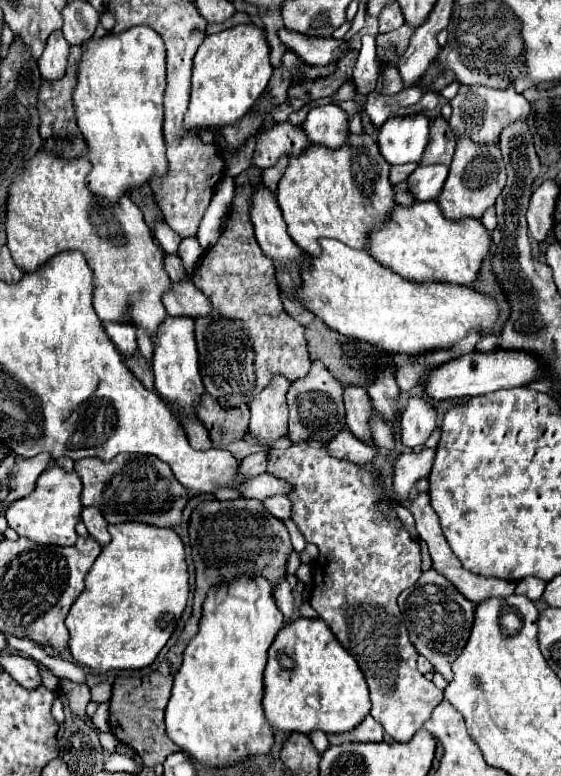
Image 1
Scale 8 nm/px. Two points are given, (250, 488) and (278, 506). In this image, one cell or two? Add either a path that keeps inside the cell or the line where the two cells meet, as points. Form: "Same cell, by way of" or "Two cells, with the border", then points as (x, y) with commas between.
Two cells, with the border (262, 502), (264, 502), (268, 497), (282, 495), (288, 496)

